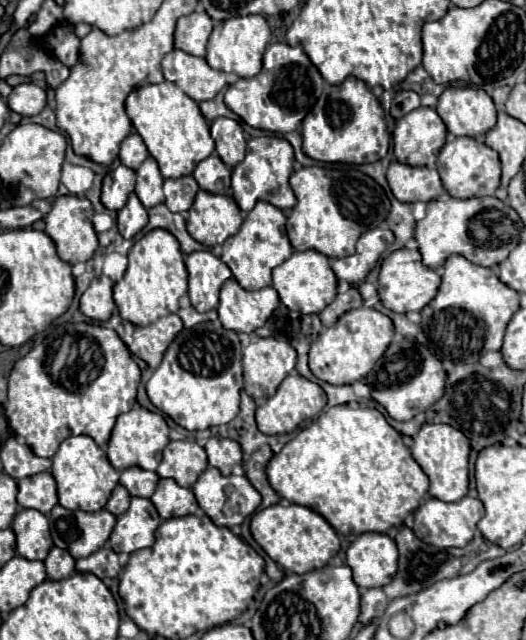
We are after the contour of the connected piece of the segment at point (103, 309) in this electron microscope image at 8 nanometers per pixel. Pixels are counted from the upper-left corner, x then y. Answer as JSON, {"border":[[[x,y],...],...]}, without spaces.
{"border":[[[99,276],[81,296],[81,312],[93,320],[109,320],[115,308],[113,302],[113,282],[107,276]]]}

